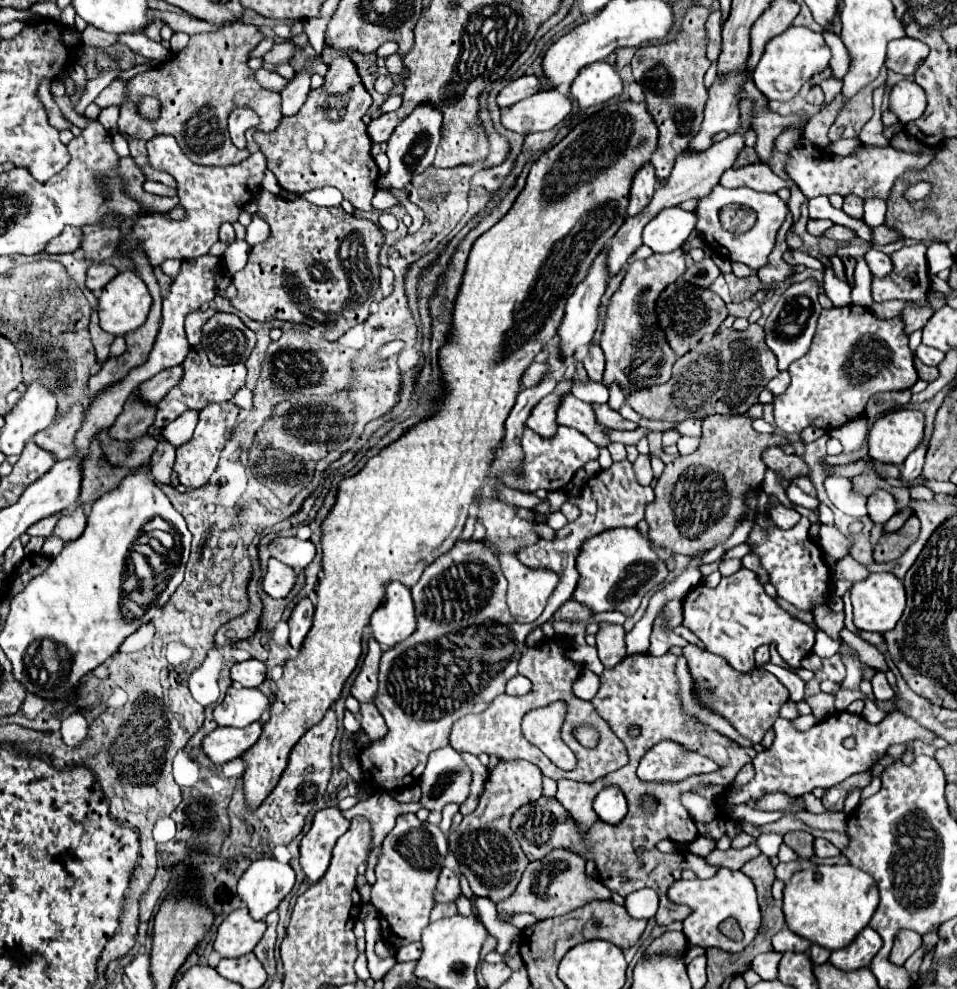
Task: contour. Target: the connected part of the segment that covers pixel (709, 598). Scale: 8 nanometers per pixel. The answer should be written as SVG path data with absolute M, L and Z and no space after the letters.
M746 568L736 574L722 578L716 588L708 588L698 584L682 604L684 622L688 630L692 630L706 650L716 652L726 658L738 672L752 672L755 668L754 654L758 646L766 644L766 640L774 640L778 646L778 654L792 668L800 668L800 662L810 654L814 646L814 630L790 616L784 608L780 608L762 588L758 576Z

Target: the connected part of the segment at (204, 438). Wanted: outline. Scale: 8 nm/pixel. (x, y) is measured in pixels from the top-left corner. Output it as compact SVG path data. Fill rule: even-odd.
M210 402L206 408L202 408L200 412L200 422L194 430L194 436L184 442L182 446L176 448L176 464L174 464L174 472L178 474L180 484L184 484L186 488L200 488L202 484L208 482L210 474L216 470L218 458L220 458L220 450L226 444L226 436L232 432L234 424L236 424L236 414L240 412L238 406L234 406L232 402Z

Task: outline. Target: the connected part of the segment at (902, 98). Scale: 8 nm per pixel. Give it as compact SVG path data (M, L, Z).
M902 80L890 90L890 110L898 116L902 124L908 124L916 118L922 116L926 108L926 94L924 90L912 82L912 80Z

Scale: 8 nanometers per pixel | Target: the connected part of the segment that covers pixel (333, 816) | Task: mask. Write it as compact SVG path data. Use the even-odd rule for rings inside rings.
M336 806L318 810L314 814L310 830L300 842L300 866L310 882L316 882L324 876L332 848L336 840L348 830L348 820L340 814Z

